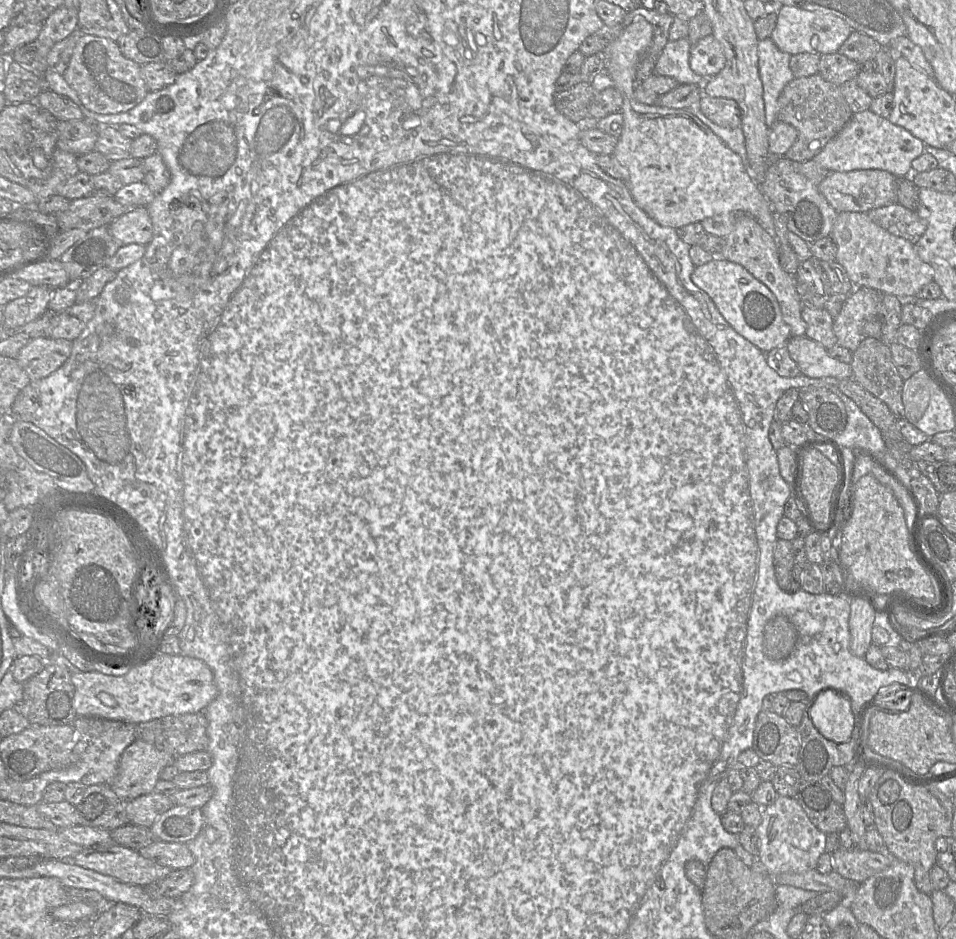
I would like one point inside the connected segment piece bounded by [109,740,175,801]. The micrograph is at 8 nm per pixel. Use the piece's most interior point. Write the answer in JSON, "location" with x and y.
{"location":[141,763]}

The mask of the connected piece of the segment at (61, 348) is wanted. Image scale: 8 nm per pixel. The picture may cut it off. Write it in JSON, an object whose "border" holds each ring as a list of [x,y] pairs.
{"border":[[[45,336],[31,338],[20,350],[17,361],[30,382],[48,377],[68,359],[73,341]]]}

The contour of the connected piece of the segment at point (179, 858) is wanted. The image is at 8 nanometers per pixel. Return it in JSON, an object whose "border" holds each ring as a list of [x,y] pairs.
{"border":[[[154,841],[138,852],[172,871],[190,868],[194,863],[194,856],[185,843]]]}

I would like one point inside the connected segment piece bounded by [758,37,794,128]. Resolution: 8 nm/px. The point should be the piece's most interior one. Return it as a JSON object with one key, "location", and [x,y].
{"location":[774,70]}

